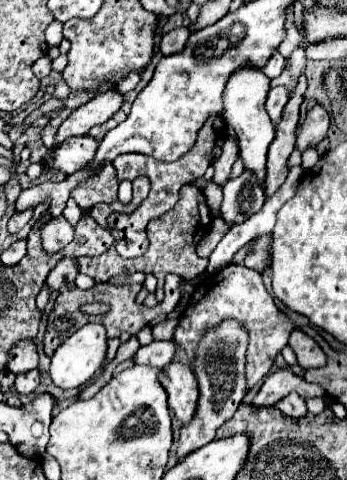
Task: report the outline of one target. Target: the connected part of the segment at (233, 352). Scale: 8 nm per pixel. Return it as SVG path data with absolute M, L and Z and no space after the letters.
M224 320L220 326L206 332L196 348L196 364L194 374L200 386L198 410L192 418L192 424L186 424L180 432L176 456L182 460L190 452L198 450L200 446L212 442L216 438L216 430L236 412L240 402L246 396L246 382L244 382L244 354L248 346L248 334L244 326L236 320Z

